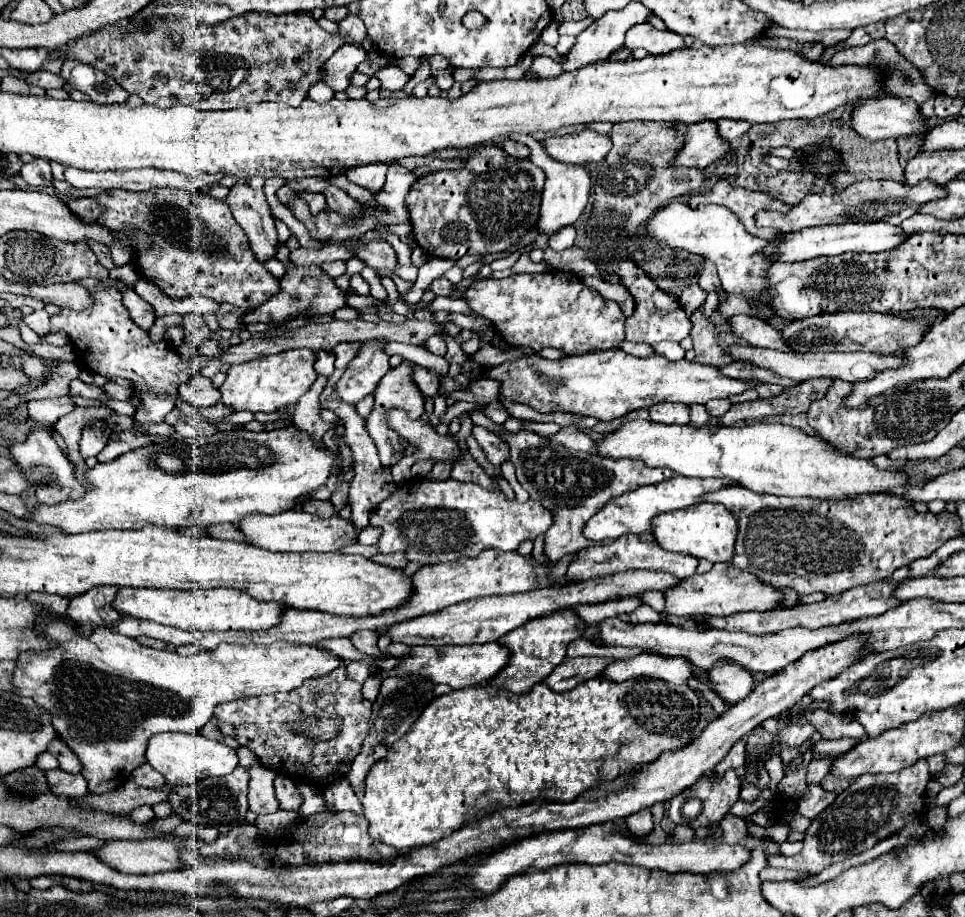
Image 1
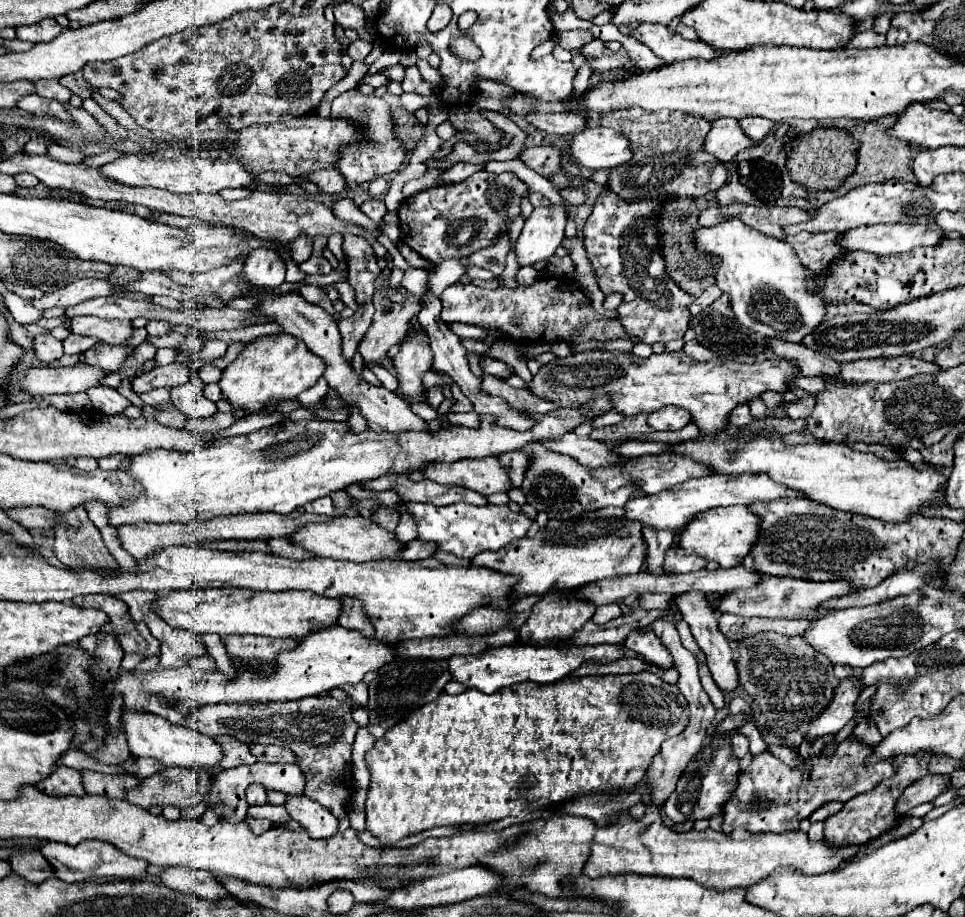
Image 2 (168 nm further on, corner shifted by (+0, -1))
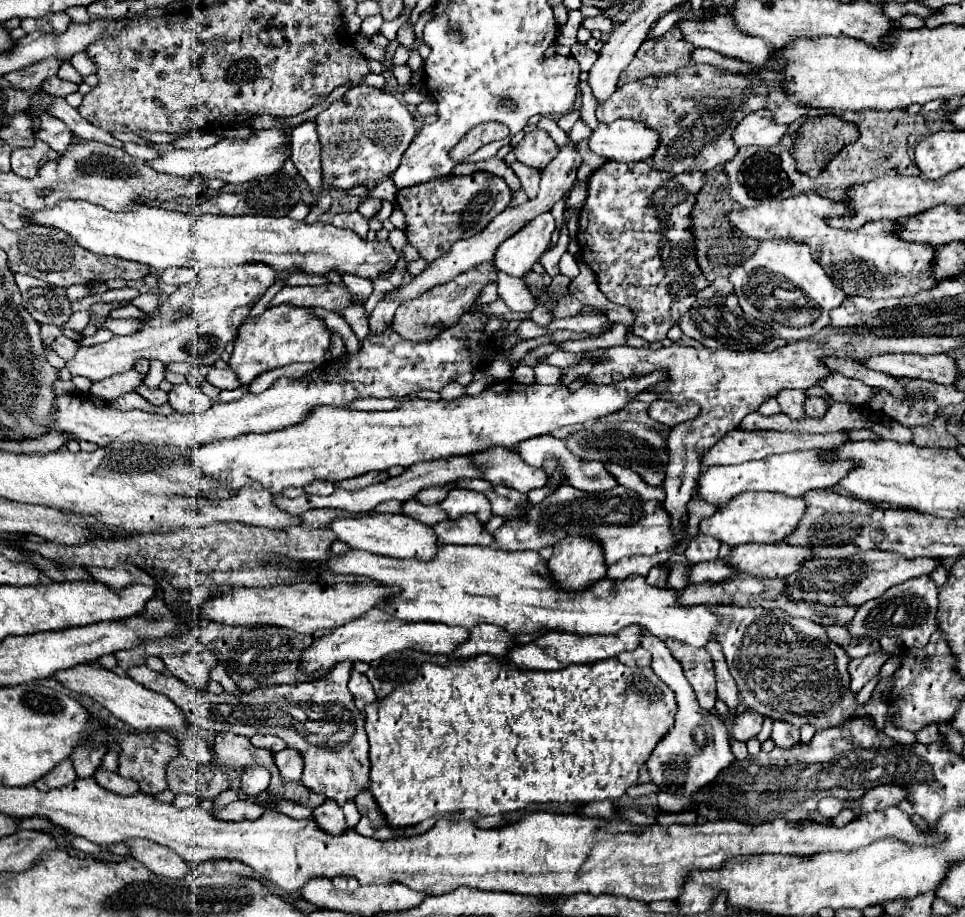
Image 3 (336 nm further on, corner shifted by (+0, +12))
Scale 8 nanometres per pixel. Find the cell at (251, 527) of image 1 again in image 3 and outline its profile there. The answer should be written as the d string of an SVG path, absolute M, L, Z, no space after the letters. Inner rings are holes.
M368 512L354 518L336 518L330 522L332 532L336 532L336 538L346 542L350 548L366 550L380 556L392 556L392 558L418 558L418 560L430 560L436 554L436 534L430 526L420 524L412 520L406 514L392 514L392 512Z

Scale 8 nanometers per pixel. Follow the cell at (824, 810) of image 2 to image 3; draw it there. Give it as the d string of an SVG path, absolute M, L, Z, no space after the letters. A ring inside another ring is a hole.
M822 798L818 802L818 810L826 816L826 818L834 818L840 810L842 810L842 800L838 798Z

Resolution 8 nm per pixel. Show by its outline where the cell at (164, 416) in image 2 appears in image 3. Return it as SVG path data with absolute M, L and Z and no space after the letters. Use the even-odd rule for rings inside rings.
M140 384L138 388L136 388L136 392L142 396L142 398L146 398L150 404L154 404L154 406L164 406L166 402L168 402L168 396L166 396L166 392L162 392L160 388L146 388L144 384Z

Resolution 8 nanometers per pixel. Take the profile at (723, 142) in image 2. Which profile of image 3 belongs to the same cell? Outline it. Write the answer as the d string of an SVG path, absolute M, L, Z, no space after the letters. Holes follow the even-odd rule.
M756 110L734 128L732 140L736 146L744 144L758 144L758 146L772 146L784 136L786 126L774 124L772 114L768 110Z

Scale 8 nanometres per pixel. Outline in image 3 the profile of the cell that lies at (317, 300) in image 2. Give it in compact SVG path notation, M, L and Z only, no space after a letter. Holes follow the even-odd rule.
M352 306L352 308L340 310L336 314L340 314L346 322L350 322L350 326L352 326L352 330L354 330L354 334L356 334L356 338L360 342L364 342L368 338L370 330L368 330L368 318L364 314L364 306L362 308L360 306Z

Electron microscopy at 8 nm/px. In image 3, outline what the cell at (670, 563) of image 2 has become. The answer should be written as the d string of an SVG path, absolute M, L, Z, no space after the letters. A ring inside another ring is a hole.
M698 534L688 544L688 550L686 550L688 562L696 564L696 562L706 562L706 560L716 560L718 558L718 548L720 548L718 540L710 538L710 536L704 536L704 534Z

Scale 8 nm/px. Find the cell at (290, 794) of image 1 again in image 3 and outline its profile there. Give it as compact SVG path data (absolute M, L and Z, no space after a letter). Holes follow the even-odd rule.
M324 800L320 806L316 806L312 810L312 820L316 820L316 824L320 824L320 828L324 828L328 834L340 834L348 828L342 808L332 800Z

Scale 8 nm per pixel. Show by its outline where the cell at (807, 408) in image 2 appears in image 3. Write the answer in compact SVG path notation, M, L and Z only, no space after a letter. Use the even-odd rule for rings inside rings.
M806 398L806 402L804 402L804 412L808 414L808 416L824 416L824 412L828 410L828 404L826 404L826 400L822 400L822 398Z

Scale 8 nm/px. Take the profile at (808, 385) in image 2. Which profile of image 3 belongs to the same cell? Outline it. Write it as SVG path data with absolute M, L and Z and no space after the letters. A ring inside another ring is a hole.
M836 372L832 376L828 376L828 380L822 380L820 384L834 400L846 402L846 404L864 404L872 394L872 388L864 386L862 382L858 382L854 378L836 374Z

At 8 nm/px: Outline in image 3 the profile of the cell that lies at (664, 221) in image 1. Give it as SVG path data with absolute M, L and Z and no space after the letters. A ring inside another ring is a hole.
M792 238L762 240L754 256L736 266L728 280L734 284L734 294L744 314L770 324L788 342L810 338L828 326L830 310L846 298L826 270L812 258L810 246Z

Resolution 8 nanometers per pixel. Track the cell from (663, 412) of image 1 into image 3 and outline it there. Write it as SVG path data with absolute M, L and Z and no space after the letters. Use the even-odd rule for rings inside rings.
M654 400L648 408L648 414L652 420L666 424L674 428L680 422L696 418L700 412L700 406L694 402L684 402L684 404L674 404L674 402L664 402L664 400Z

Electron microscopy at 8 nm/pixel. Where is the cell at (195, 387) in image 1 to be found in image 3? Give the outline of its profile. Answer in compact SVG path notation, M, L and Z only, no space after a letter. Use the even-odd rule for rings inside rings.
M188 382L176 384L170 392L168 392L170 404L176 412L180 414L188 414L188 412L206 412L212 406L212 400L200 390L190 386Z

